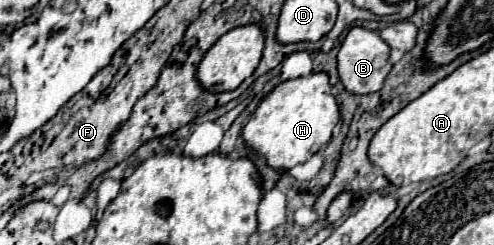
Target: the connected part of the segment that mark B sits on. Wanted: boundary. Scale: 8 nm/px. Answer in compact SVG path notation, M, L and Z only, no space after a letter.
M351 28L351 32L347 34L345 42L339 48L337 54L337 62L339 62L339 76L343 86L353 92L353 94L371 94L371 92L379 92L385 84L385 78L389 76L393 64L389 62L389 54L391 48L385 44L385 40L381 40L381 36L373 30L367 28Z

